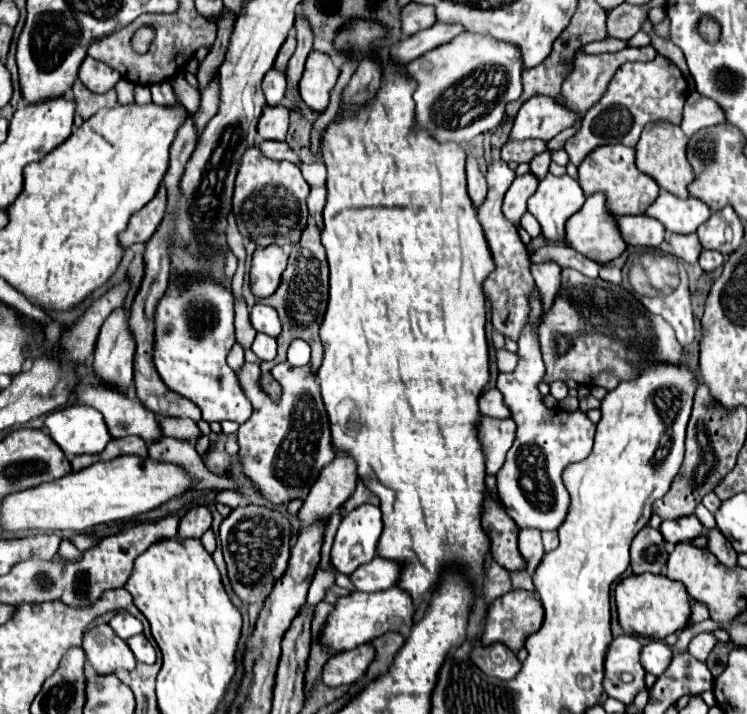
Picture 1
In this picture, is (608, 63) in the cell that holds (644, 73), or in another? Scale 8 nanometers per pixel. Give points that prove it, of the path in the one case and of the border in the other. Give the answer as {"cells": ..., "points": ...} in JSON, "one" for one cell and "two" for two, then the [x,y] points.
{"cells":"two","points":[[583,114],[586,114],[586,111],[591,109],[604,96],[610,81],[624,63],[650,62],[659,54]]}

